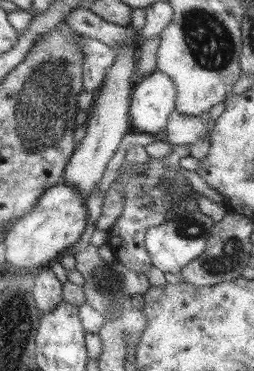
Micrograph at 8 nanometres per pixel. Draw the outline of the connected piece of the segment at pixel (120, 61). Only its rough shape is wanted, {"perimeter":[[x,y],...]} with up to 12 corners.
{"perimeter":[[127,43],[96,90],[63,183],[86,200],[121,138],[136,65]]}

